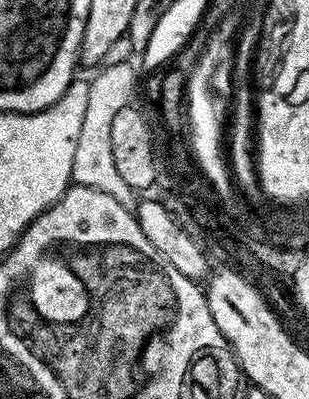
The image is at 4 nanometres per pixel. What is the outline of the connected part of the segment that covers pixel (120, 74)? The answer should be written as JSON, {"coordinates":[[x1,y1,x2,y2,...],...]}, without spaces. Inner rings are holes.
{"coordinates":[[114,61,104,64,96,72,100,73,90,78,85,119,81,119,81,135,77,135,77,147,73,150,71,179,76,185,105,191,105,195,113,195,117,203,131,207,137,201,136,190,131,189,129,183,125,183,125,179,121,179,117,163,113,163,113,118,116,117,117,111,132,104,131,96,135,93,135,69,127,61]]}

